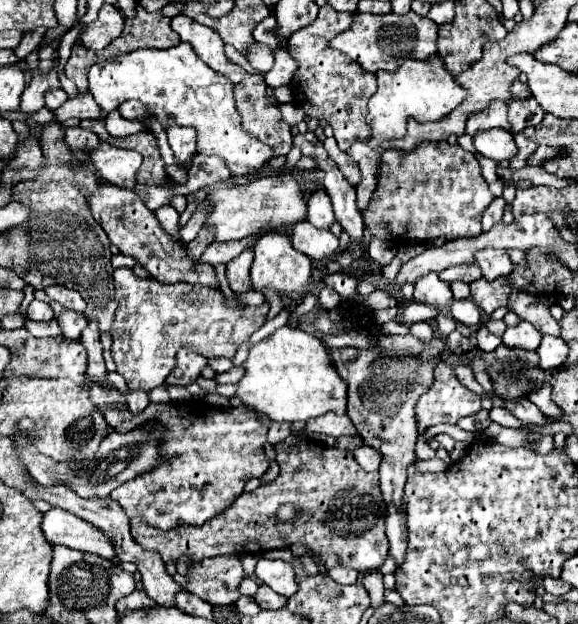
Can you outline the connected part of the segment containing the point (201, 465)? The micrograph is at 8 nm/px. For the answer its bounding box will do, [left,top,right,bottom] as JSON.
[105,401,269,531]

